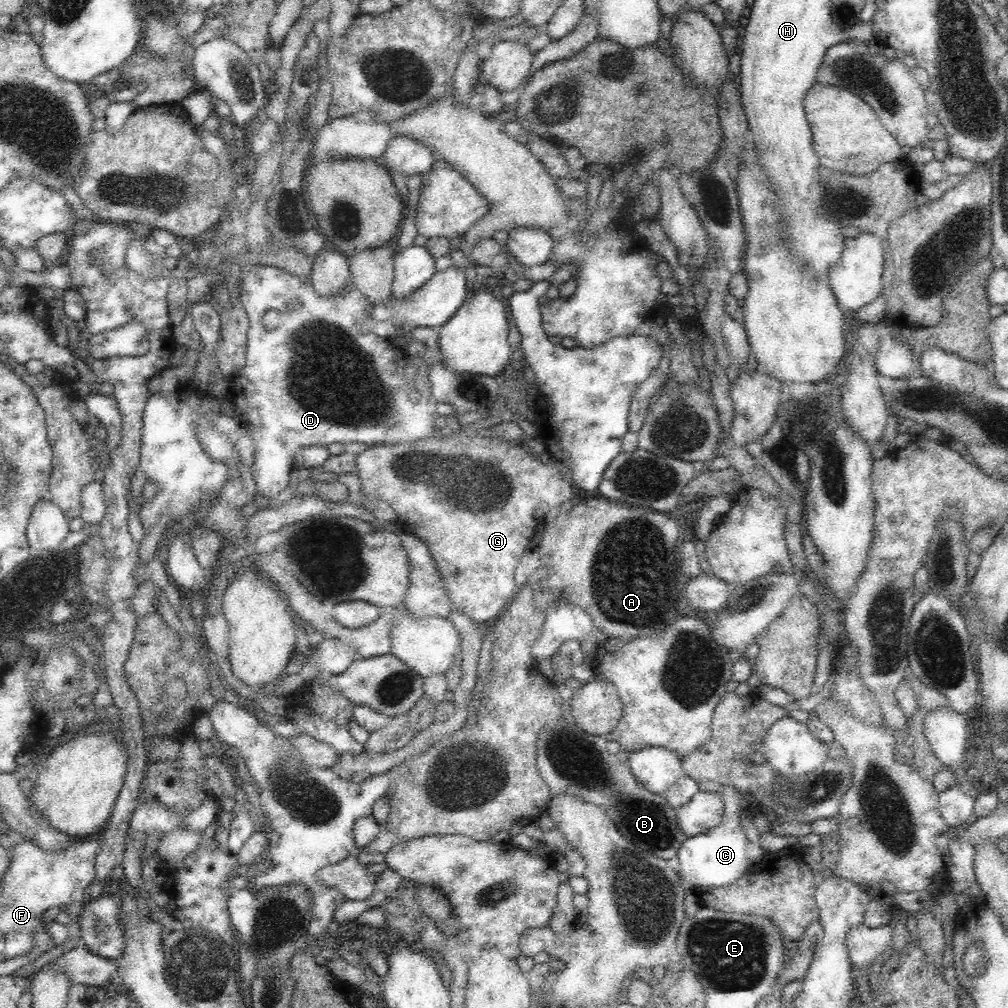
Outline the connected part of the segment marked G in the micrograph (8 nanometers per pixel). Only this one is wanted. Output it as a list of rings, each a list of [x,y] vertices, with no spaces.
[[[489,417],[488,419],[479,419],[474,424],[466,424],[458,431],[452,432],[451,435],[443,436],[439,433],[422,439],[414,443],[382,443],[381,445],[374,445],[367,450],[364,450],[357,455],[356,468],[358,476],[361,480],[361,490],[367,501],[373,498],[379,498],[387,502],[394,508],[397,515],[396,524],[403,530],[412,531],[418,538],[421,538],[429,547],[430,556],[434,560],[434,564],[438,569],[439,575],[443,580],[443,587],[448,593],[448,600],[452,609],[462,612],[468,619],[472,619],[474,623],[489,624],[498,619],[502,615],[510,600],[516,594],[516,579],[515,568],[520,562],[522,555],[527,551],[528,542],[534,536],[534,528],[538,526],[538,520],[546,516],[549,510],[560,506],[563,502],[573,499],[571,480],[564,479],[564,471],[558,470],[551,458],[548,456],[538,456],[526,452],[520,445],[512,444],[512,442],[502,442],[497,435],[491,437],[482,436],[480,429],[490,429],[501,420],[496,417]]]

